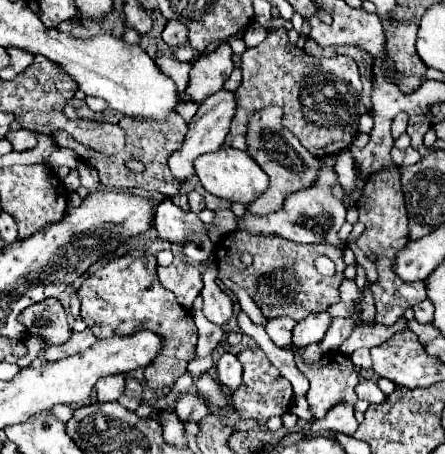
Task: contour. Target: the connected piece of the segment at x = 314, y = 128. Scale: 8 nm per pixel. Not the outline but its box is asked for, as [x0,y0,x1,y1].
[221,28,367,156]

